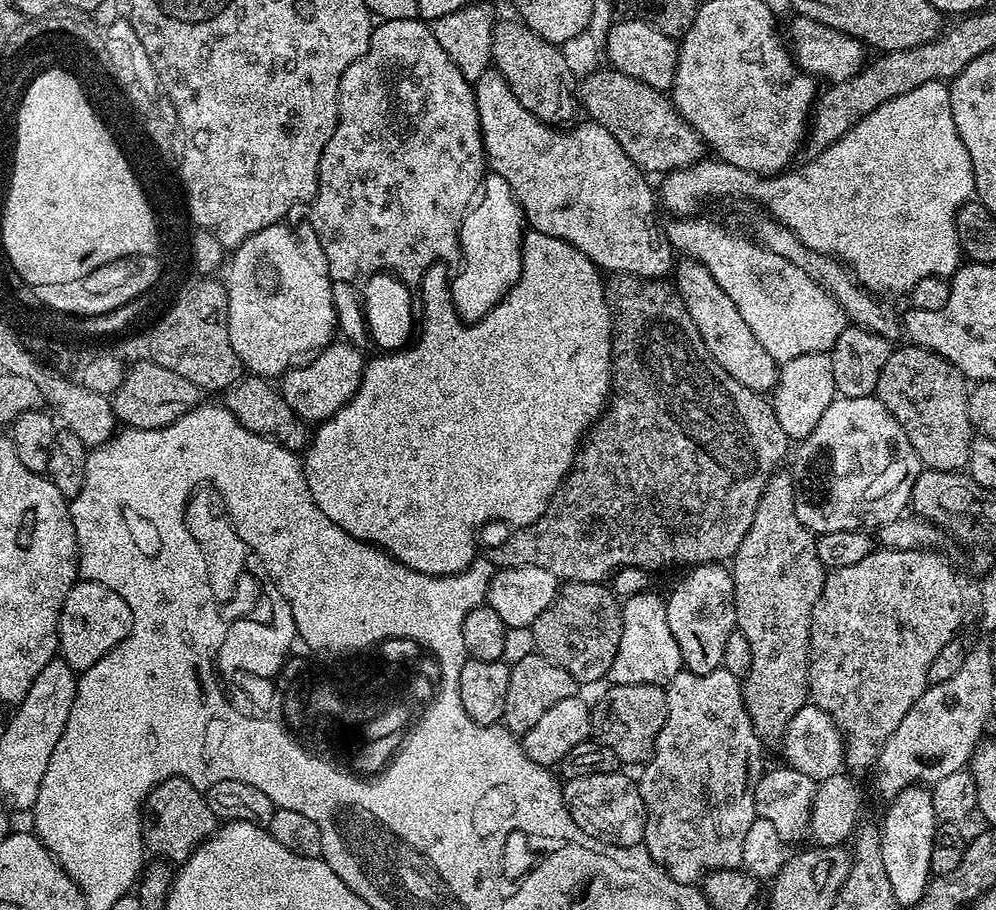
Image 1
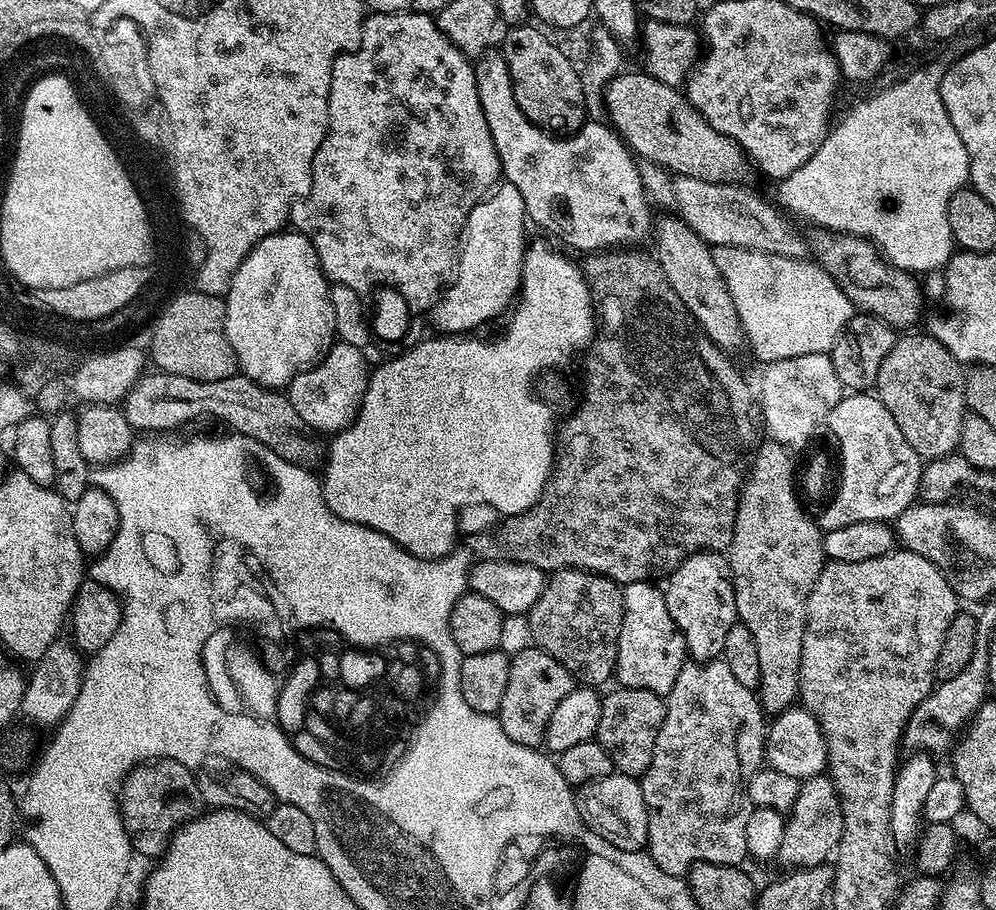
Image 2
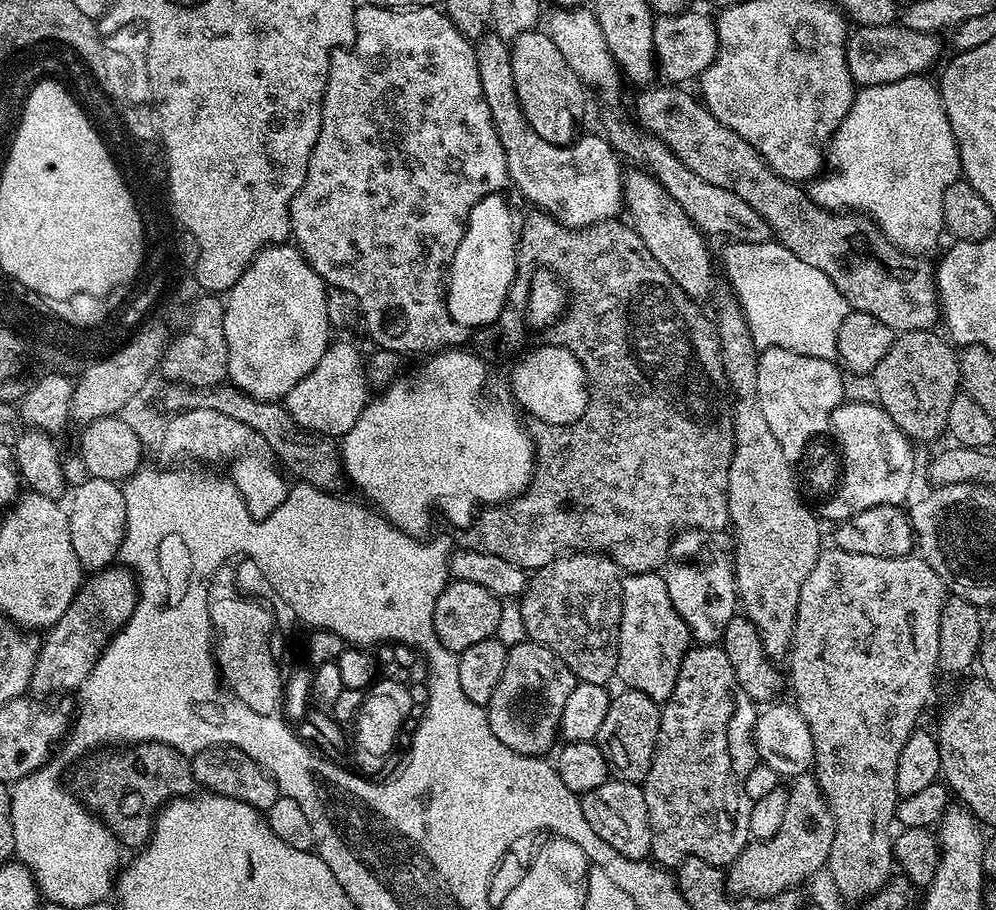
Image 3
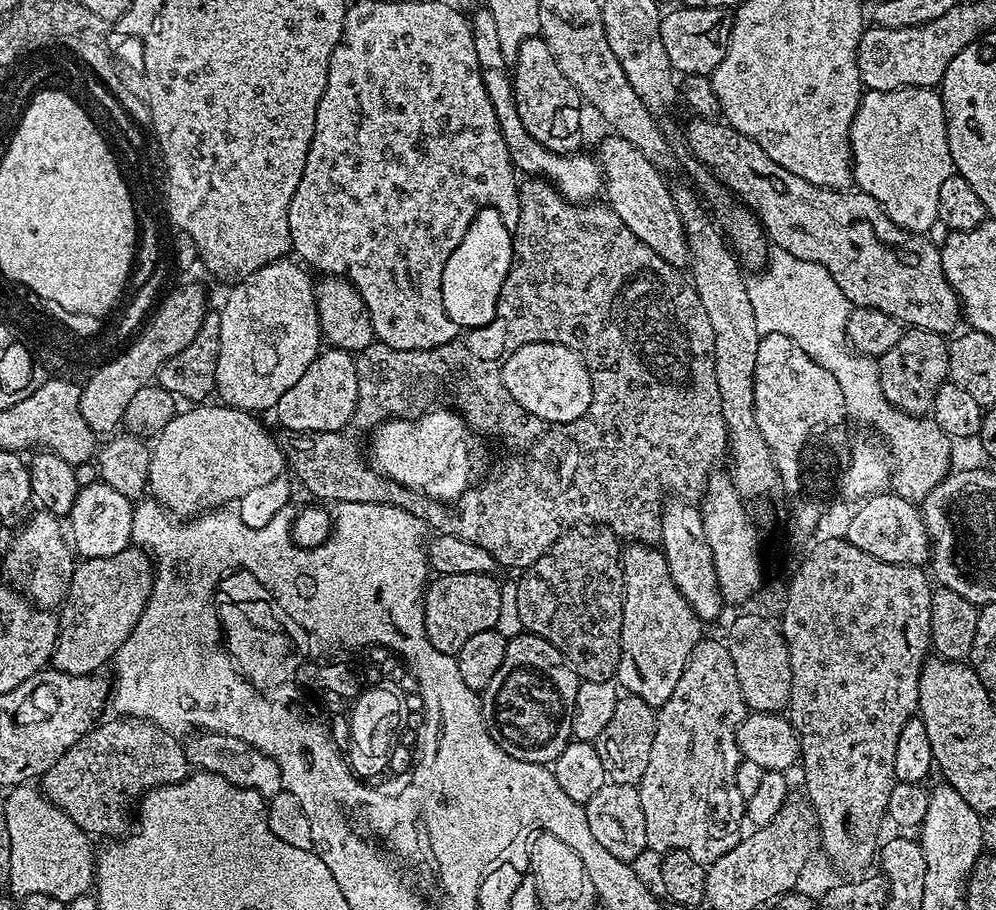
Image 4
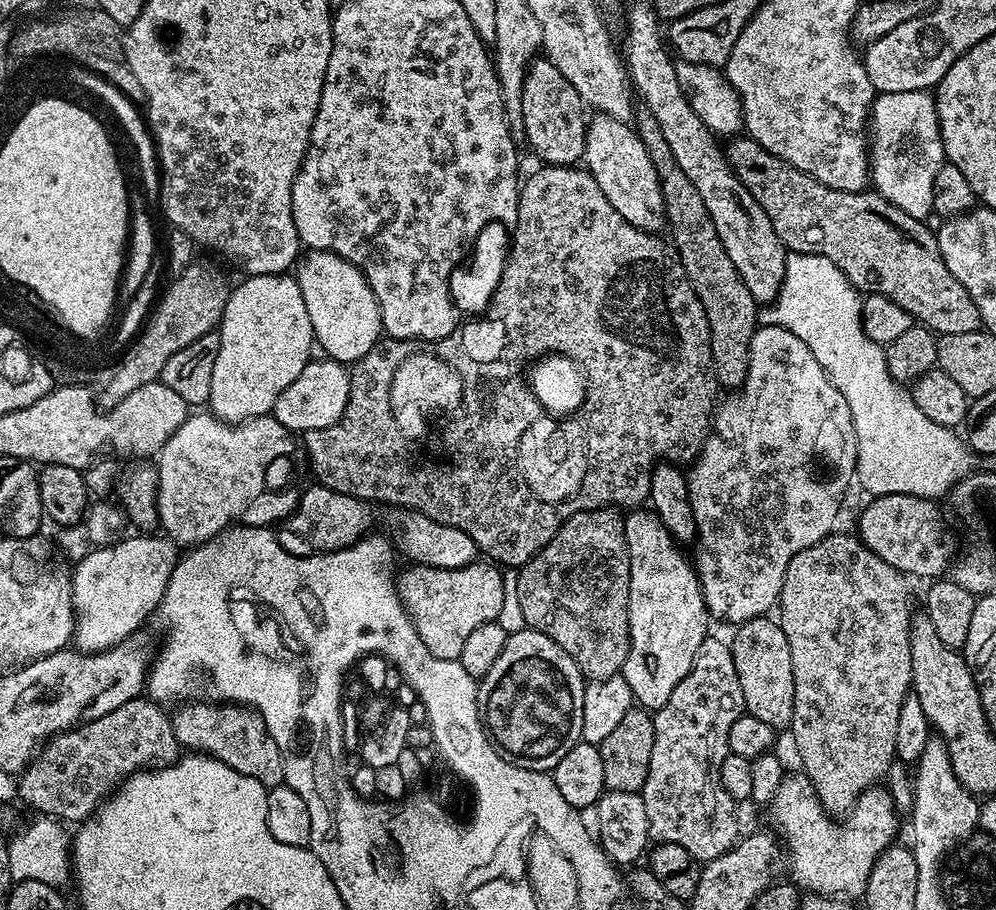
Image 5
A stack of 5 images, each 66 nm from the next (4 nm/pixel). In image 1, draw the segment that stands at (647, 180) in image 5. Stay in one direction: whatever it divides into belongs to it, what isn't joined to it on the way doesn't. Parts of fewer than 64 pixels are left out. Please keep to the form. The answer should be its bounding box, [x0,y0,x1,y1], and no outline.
[674,258,778,394]

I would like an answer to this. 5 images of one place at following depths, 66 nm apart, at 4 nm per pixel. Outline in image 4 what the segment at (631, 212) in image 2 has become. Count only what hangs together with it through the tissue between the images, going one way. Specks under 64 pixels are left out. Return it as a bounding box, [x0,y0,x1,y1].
[471,6,604,204]

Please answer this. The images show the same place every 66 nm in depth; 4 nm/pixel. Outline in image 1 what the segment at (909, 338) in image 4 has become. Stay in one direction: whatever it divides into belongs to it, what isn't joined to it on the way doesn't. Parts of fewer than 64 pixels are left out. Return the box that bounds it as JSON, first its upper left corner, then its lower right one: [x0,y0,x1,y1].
[874,342,974,472]

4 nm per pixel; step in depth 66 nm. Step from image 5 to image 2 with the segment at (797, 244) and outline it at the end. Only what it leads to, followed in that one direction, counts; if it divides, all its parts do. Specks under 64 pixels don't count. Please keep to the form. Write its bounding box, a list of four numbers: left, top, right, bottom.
[604,70,920,330]

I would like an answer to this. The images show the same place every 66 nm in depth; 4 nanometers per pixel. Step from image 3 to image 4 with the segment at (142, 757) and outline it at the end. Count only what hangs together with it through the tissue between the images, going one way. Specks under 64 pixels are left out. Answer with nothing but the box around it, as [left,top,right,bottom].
[42,716,190,837]

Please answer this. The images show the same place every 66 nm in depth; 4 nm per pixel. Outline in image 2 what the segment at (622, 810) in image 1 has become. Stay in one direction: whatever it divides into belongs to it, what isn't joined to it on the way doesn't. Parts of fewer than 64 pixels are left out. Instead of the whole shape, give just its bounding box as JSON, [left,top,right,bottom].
[575,774,648,854]

